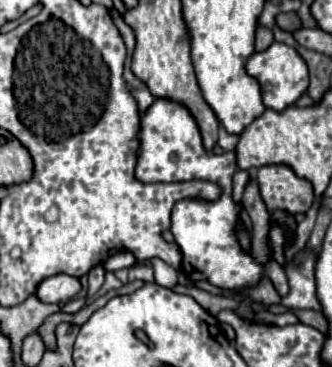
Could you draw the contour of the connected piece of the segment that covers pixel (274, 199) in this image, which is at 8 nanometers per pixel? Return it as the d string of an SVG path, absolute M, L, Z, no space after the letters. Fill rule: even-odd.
M287 165L261 167L257 171L257 183L269 213L277 209L285 209L293 215L305 213L315 199L313 185L307 179L297 177Z

